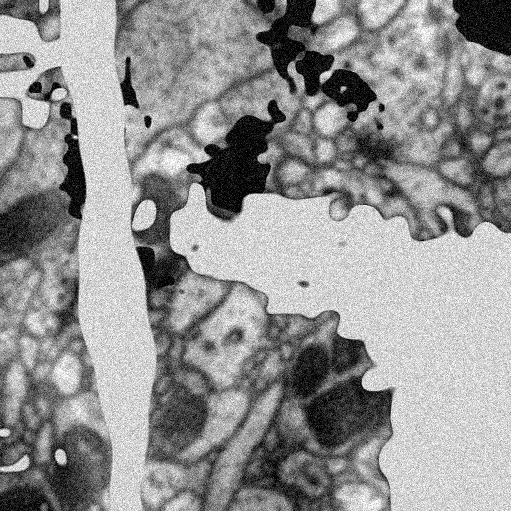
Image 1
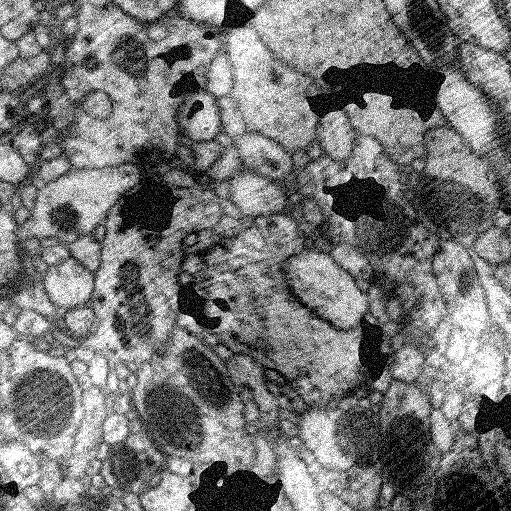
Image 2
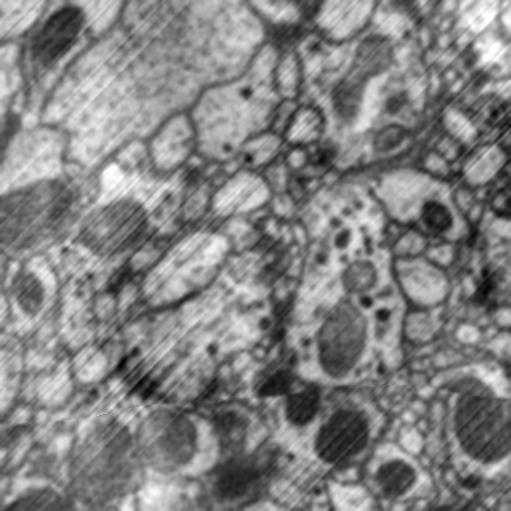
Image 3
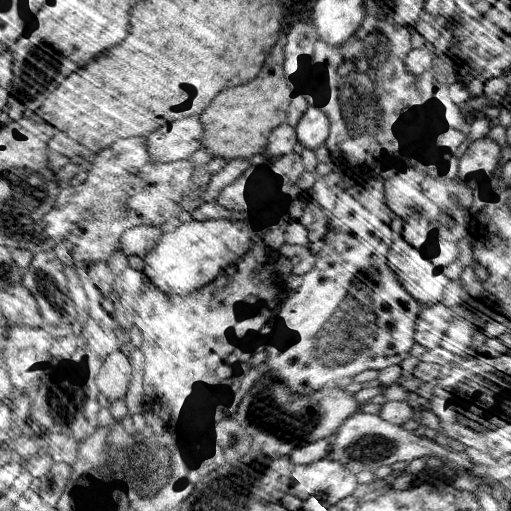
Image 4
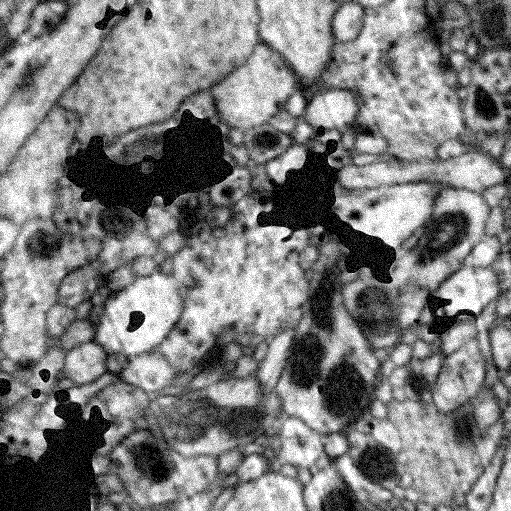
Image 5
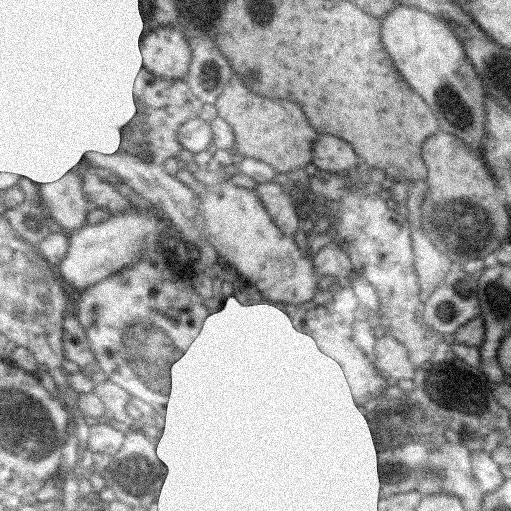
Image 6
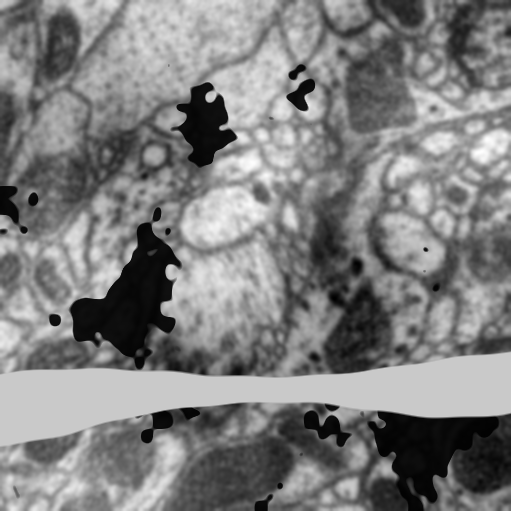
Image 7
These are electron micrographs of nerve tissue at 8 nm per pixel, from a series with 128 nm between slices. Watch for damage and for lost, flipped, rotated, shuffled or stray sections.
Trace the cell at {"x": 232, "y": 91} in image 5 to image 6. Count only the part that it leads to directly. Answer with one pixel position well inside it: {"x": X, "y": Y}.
{"x": 270, "y": 130}

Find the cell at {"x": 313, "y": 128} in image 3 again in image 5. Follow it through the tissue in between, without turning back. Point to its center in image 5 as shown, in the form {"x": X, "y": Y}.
{"x": 335, "y": 110}

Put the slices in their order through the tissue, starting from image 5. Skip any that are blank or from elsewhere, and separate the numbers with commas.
5, 1, 2, 3, 4, 7, 6

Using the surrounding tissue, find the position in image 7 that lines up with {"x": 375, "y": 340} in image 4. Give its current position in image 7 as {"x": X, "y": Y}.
{"x": 385, "y": 344}

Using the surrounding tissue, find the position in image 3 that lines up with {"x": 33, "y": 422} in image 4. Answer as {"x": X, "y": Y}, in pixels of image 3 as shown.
{"x": 1, "y": 408}

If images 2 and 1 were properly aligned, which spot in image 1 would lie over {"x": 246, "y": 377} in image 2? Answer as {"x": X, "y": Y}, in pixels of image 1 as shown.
{"x": 274, "y": 369}

